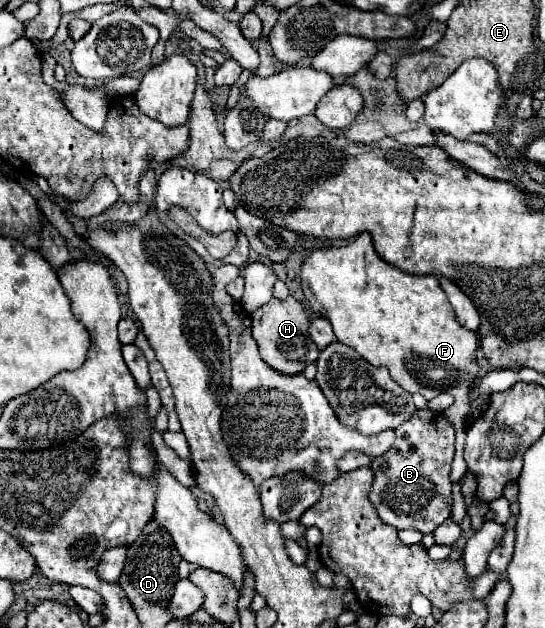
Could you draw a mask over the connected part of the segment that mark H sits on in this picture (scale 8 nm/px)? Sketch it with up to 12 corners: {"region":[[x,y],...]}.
{"region":[[272,299],[252,335],[272,369],[302,373],[316,361],[308,311]]}

